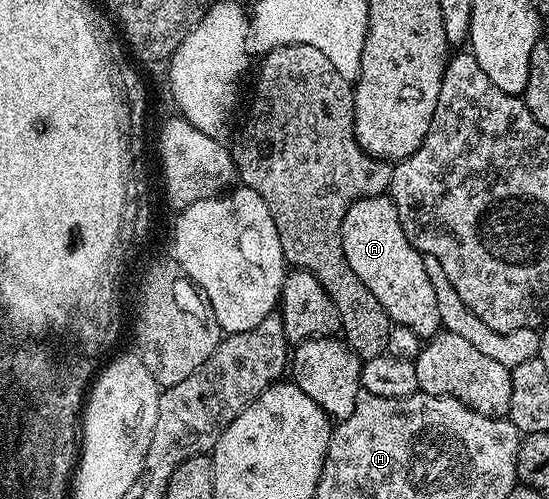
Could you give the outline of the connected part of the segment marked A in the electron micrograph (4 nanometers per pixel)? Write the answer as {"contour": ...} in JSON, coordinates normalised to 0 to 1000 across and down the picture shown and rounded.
{"contour":[[[709,391],[665,393],[634,413],[634,429],[627,429],[623,447],[623,491],[641,549],[678,581],[685,605],[699,613],[712,651],[743,653],[743,661],[770,677],[798,667],[805,647],[801,621],[794,621],[787,557],[780,557],[772,513],[743,485],[743,469],[736,469],[736,453],[729,453],[721,413]]]}

